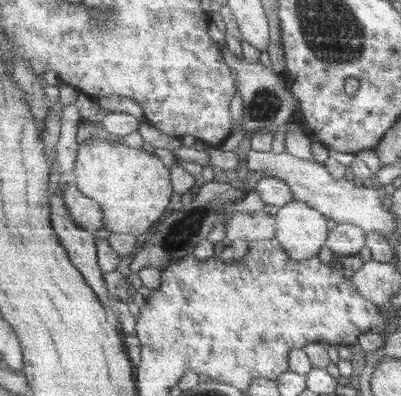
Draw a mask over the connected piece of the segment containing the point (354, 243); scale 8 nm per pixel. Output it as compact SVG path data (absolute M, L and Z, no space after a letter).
M343 223L335 225L330 230L326 246L334 256L353 256L361 252L366 245L366 230L359 225Z

